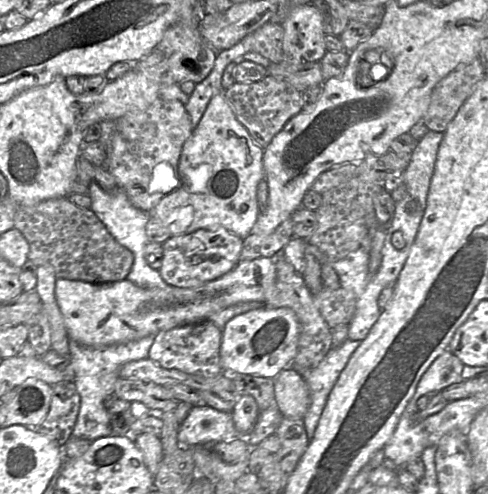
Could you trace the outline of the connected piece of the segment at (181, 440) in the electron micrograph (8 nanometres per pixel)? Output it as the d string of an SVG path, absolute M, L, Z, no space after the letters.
M207 406L193 407L179 425L177 440L179 448L195 445L211 445L219 441L232 441L240 437L232 414L220 412Z

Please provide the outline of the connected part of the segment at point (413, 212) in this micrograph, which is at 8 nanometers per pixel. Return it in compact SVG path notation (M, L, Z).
M429 130L417 143L412 153L411 161L404 171L404 185L406 193L404 197L395 202L395 212L387 231L400 231L407 244L413 244L418 233L427 204L427 197L431 178L434 172L439 145L444 133Z

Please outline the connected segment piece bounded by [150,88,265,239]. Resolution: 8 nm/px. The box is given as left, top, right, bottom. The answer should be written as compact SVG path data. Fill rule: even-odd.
M222 88L210 100L199 124L183 144L179 185L150 212L172 236L223 227L242 239L250 235L258 215L257 187L265 178L264 149L236 119Z

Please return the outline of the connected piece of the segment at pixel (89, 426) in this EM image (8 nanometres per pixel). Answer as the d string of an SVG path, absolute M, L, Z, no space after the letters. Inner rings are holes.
M148 335L138 340L106 348L92 348L69 338L70 368L74 375L74 379L70 382L74 383L80 396L80 408L71 437L91 442L111 435L108 413L103 401L113 393L114 384L119 378L119 368L127 362L146 359L153 340L154 335Z

